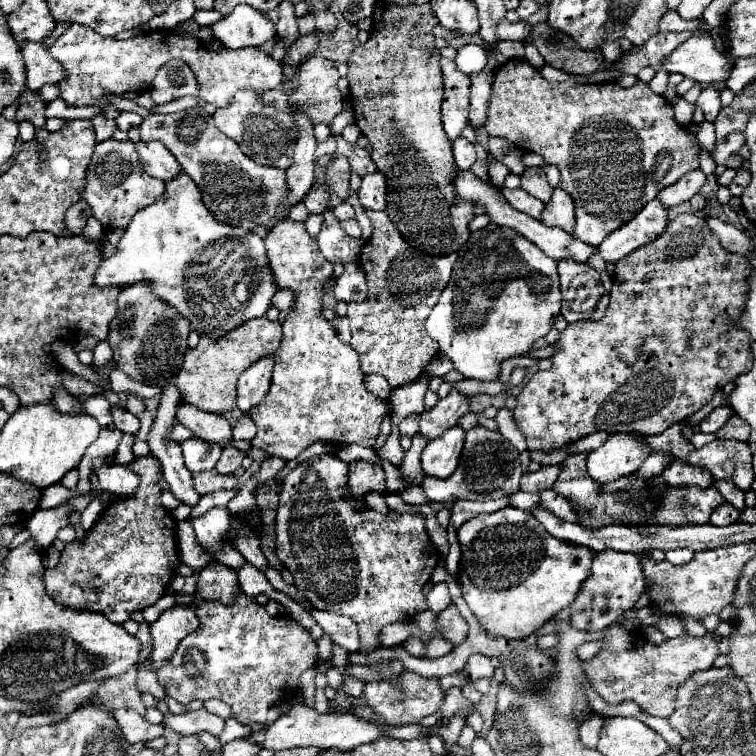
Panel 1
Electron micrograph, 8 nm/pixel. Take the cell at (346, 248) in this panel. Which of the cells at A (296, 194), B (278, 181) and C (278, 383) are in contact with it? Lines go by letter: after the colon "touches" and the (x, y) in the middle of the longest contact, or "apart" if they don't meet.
A: apart
B: apart
C: touches (321, 252)

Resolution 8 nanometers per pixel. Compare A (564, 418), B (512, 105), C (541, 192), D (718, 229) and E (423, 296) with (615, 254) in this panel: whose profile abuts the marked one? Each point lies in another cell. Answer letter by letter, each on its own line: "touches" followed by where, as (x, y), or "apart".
A: touches (644, 244)
B: touches (625, 223)
C: apart
D: apart
E: apart

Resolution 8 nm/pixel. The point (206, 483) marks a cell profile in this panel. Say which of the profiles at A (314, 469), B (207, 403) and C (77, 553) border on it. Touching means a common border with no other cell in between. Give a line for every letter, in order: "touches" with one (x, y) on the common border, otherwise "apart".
A: apart
B: apart
C: apart

